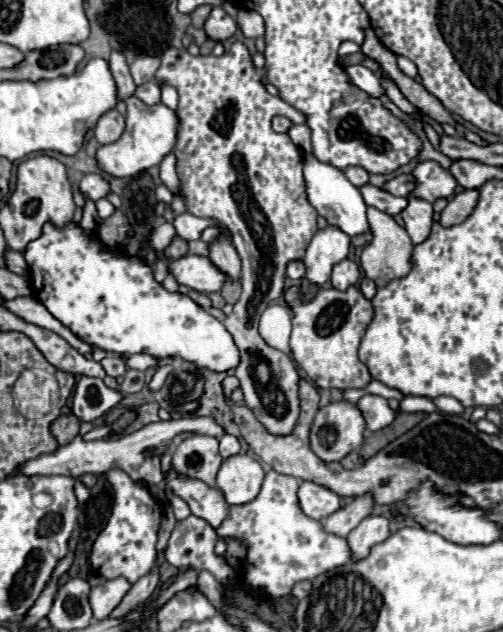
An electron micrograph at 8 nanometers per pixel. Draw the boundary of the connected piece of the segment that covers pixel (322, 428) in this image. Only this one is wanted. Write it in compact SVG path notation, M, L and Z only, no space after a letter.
M346 401L328 403L312 423L310 449L326 463L342 461L364 441L364 419L356 405Z

